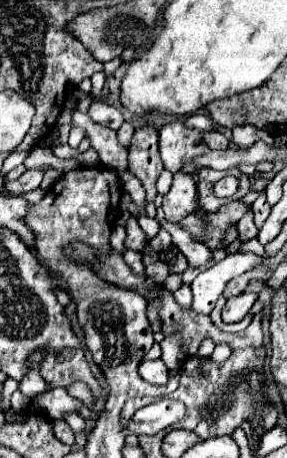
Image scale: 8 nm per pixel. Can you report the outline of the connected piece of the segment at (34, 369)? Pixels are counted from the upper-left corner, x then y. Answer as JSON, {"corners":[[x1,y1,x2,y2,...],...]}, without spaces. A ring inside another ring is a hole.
{"corners":[[33,353,33,355,29,357,31,369,29,369,29,373,23,377,23,381,19,383,19,391,21,391,23,395,27,395,27,397,35,397,35,395,39,395,39,393,43,393,43,391,49,389,49,385,45,383,45,379,39,375,41,357,43,357,43,353]]}

